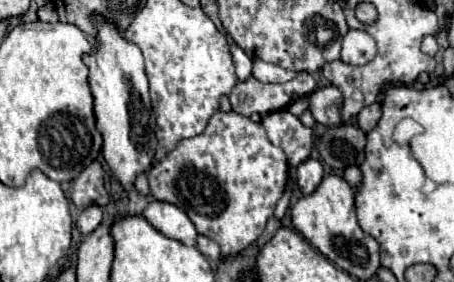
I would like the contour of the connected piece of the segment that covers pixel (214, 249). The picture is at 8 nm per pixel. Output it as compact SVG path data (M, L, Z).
M199 235L199 237L197 237L197 249L199 249L205 257L209 257L209 259L219 259L219 245L217 245L213 239L205 237L205 235Z

